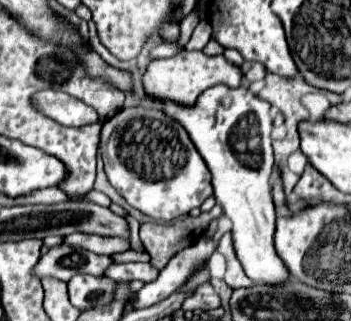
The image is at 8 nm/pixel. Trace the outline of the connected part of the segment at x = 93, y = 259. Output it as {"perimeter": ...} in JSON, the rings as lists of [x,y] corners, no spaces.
{"perimeter":[[[56,245],[46,255],[40,257],[34,269],[34,277],[54,277],[60,281],[70,281],[78,273],[88,275],[104,275],[104,269],[110,265],[108,255],[98,255],[80,247]]]}

